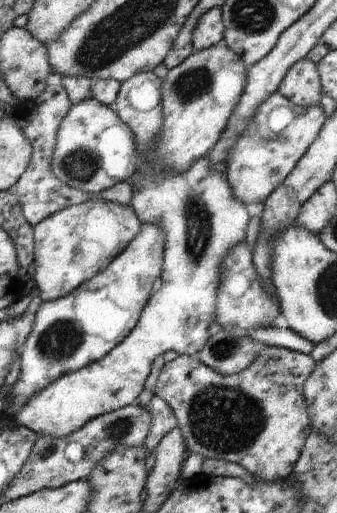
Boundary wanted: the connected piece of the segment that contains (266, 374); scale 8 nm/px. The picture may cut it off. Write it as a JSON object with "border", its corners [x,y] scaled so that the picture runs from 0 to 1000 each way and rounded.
{"border":[[[786,674],[736,717],[682,733],[617,717],[593,700],[531,692],[487,710],[454,764],[510,795],[561,885],[694,901],[777,940],[828,942],[864,928],[917,846],[920,815],[896,756],[932,721],[938,706],[920,692],[819,674]]]}

